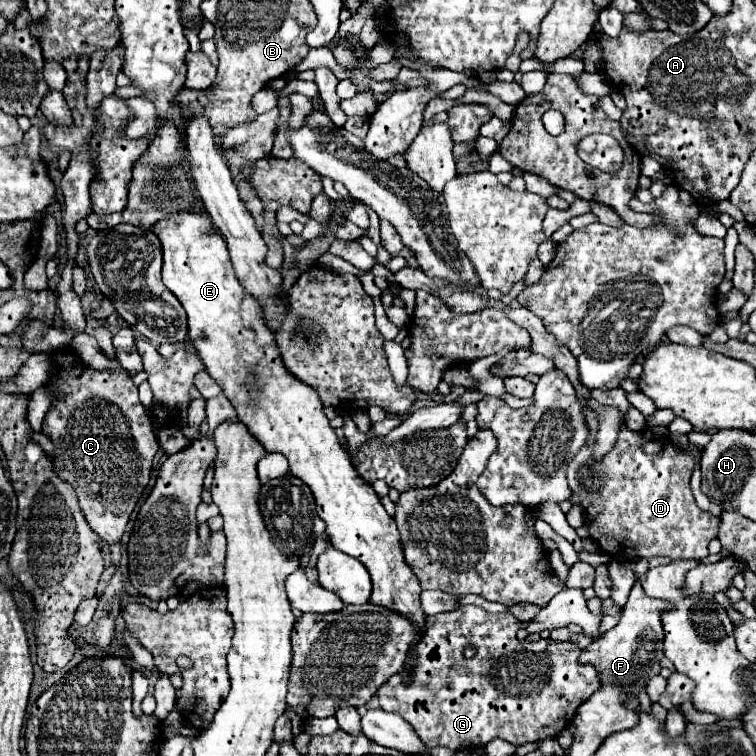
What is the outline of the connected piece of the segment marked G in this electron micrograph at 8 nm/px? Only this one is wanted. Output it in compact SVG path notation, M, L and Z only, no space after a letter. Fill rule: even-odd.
M463 605L451 613L429 615L425 633L415 647L417 665L411 675L411 683L403 683L403 673L391 677L387 685L381 685L377 697L383 711L401 715L417 731L419 739L433 749L437 745L457 749L485 747L493 739L505 739L513 745L539 743L547 737L557 737L569 727L577 707L585 703L597 689L599 677L595 669L579 665L577 657L581 649L573 643L557 643L553 639L541 639L537 643L519 641L515 633L521 623L507 613L487 613L475 605ZM475 643L477 655L473 659L463 657L463 647Z

